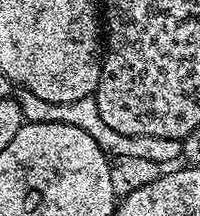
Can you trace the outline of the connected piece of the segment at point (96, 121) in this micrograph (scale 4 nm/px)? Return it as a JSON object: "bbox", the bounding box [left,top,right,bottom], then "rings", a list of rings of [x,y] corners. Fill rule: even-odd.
{"bbox":[16,90,182,165],"rings":[[[23,90],[16,97],[19,107],[22,109],[25,122],[32,124],[68,124],[85,130],[97,141],[109,158],[145,158],[161,165],[170,165],[174,160],[177,162],[182,156],[182,140],[176,138],[142,137],[141,135],[128,135],[115,132],[106,121],[99,116],[98,105],[95,96],[88,96],[78,101],[54,103],[45,101],[34,93]],[[168,163],[168,164],[167,164]]]}

